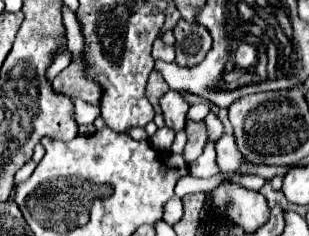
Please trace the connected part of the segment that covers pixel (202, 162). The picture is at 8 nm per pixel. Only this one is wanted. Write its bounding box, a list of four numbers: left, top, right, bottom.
[190,143,218,177]

